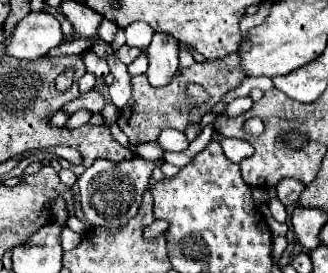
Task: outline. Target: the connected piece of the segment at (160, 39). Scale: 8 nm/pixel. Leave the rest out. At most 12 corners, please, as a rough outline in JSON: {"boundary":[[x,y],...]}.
{"boundary":[[154,34],[146,48],[150,86],[166,86],[178,70],[180,44]]}

